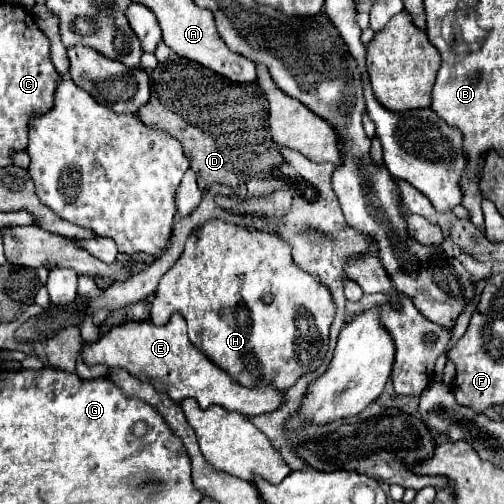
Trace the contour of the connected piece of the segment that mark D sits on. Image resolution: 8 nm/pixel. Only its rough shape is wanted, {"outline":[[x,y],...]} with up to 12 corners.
{"outline":[[182,57],[152,69],[144,125],[202,191],[274,175],[258,81]]}

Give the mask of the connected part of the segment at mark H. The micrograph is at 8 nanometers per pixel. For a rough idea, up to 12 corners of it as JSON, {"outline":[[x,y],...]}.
{"outline":[[208,221],[150,309],[244,387],[322,363],[334,303],[276,233]]}

